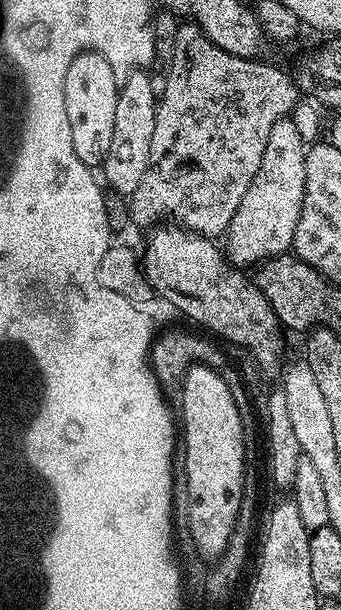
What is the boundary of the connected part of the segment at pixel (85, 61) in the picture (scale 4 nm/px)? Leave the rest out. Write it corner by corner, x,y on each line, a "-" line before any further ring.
82,51
69,65
65,72
65,114
69,117
69,133
73,141
73,150
77,157
87,167
95,169
102,164
104,157
109,153
109,144
113,141
113,120
117,109
120,80
115,79
117,69
101,53
96,51

